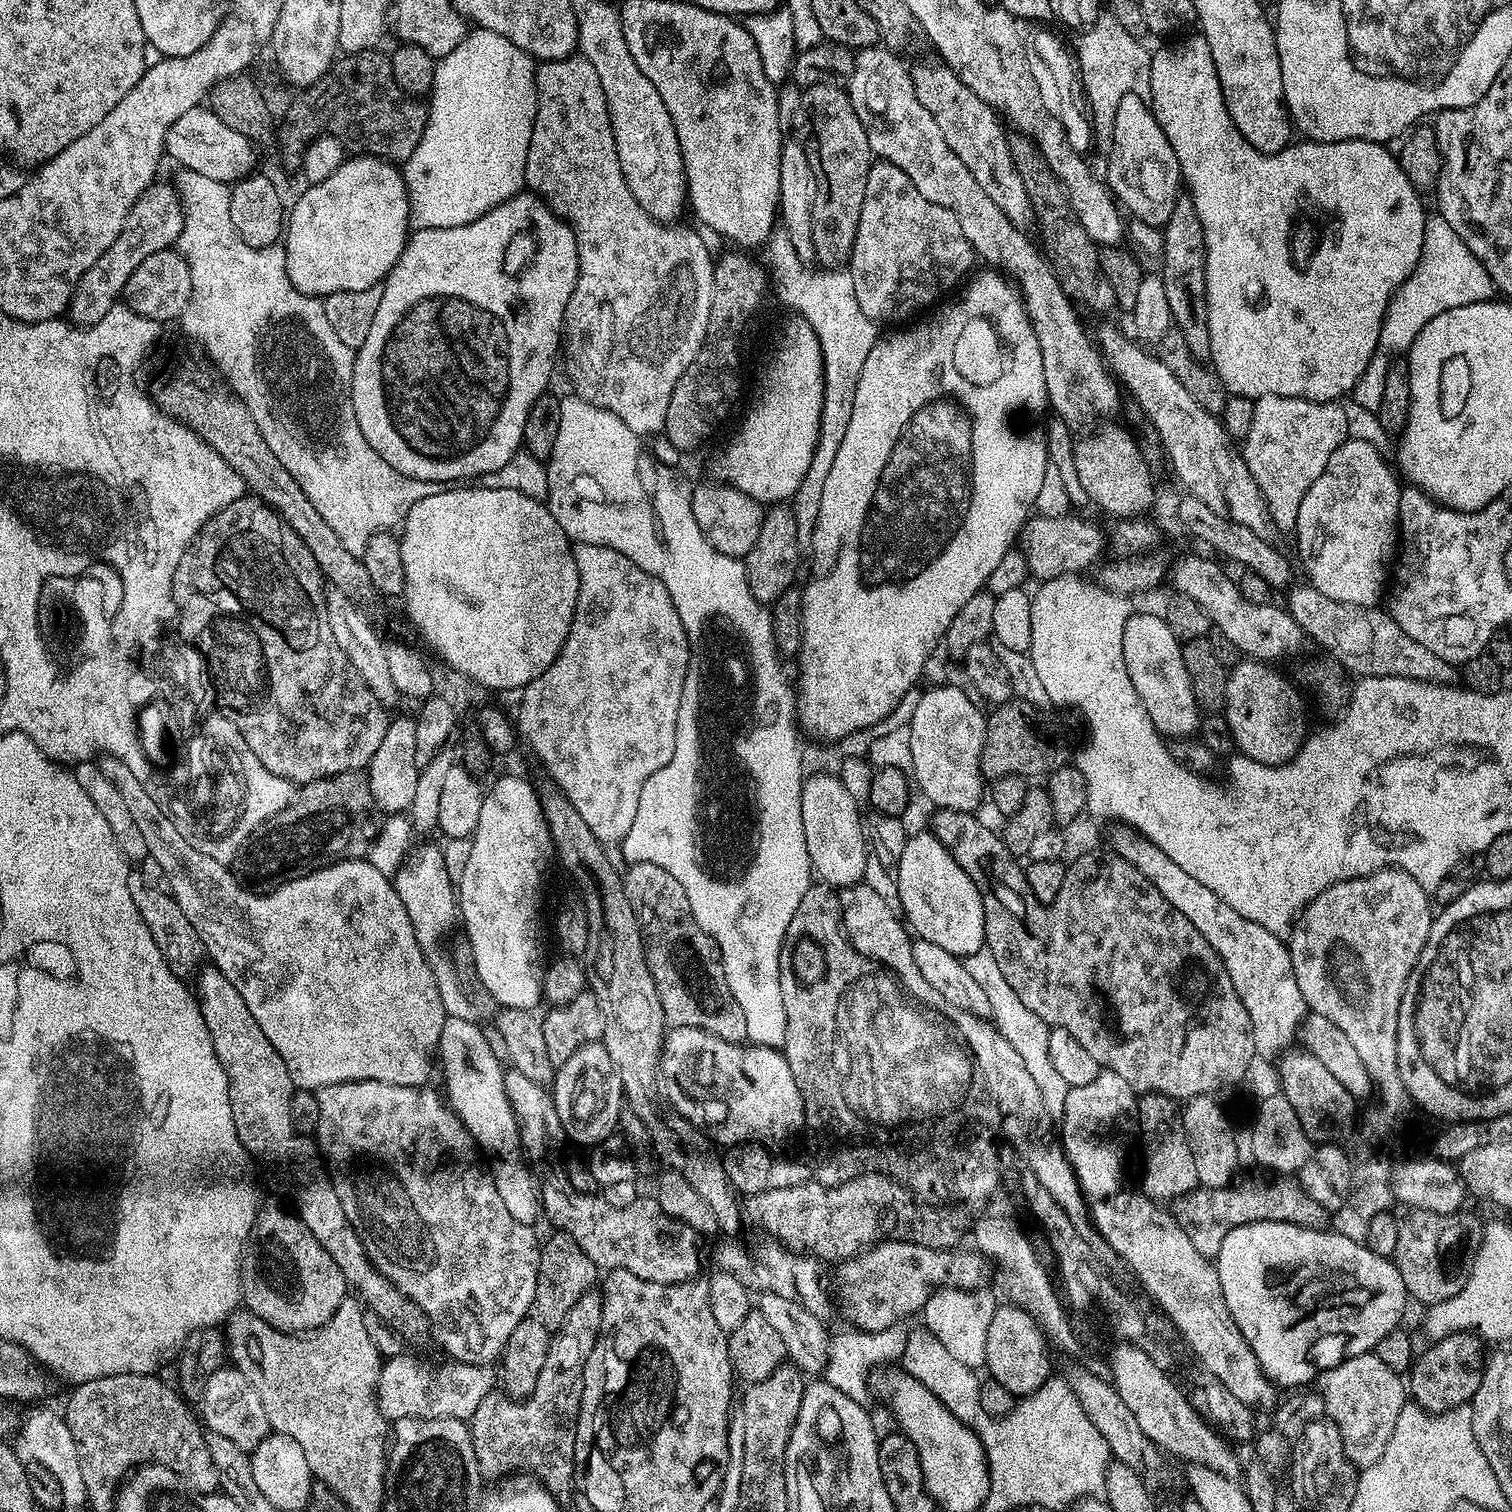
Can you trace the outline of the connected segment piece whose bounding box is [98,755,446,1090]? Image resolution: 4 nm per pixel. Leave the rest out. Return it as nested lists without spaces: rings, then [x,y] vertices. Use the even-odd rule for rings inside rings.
[[[101,755],[98,765],[102,774],[118,786],[118,794],[126,801],[126,806],[130,814],[134,817],[134,823],[138,825],[138,830],[142,833],[142,838],[146,841],[148,856],[162,866],[162,871],[166,878],[170,878],[170,892],[178,906],[182,906],[182,914],[190,918],[190,926],[198,930],[198,938],[204,943],[204,951],[207,959],[217,968],[230,982],[234,982],[234,990],[246,998],[246,1006],[250,1009],[250,1014],[254,1014],[258,1026],[262,1026],[262,1034],[270,1038],[270,1046],[278,1050],[278,1058],[286,1062],[286,1070],[290,1070],[290,1078],[293,1085],[300,1090],[315,1090],[334,1086],[342,1082],[354,1082],[355,1080],[377,1080],[378,1082],[390,1082],[398,1086],[424,1086],[429,1083],[428,1075],[434,1072],[434,1057],[437,1055],[440,1039],[442,1038],[442,1026],[446,1015],[443,1010],[441,995],[438,986],[435,985],[434,974],[423,951],[419,948],[418,939],[415,938],[414,927],[411,925],[410,917],[403,906],[402,900],[396,893],[393,881],[387,876],[383,876],[374,866],[370,866],[367,858],[358,860],[339,860],[337,864],[327,864],[325,868],[319,868],[313,872],[306,872],[303,876],[294,878],[282,886],[278,886],[273,892],[248,892],[236,881],[232,875],[229,865],[216,862],[202,850],[194,850],[186,838],[174,826],[174,822],[169,816],[164,815],[162,806],[150,798],[146,786],[130,774],[130,769],[126,767],[124,760],[119,760],[113,756]]]

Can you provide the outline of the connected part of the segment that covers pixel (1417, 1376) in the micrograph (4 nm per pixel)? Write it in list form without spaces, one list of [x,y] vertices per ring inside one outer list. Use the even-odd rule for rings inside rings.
[[[1474,1331],[1458,1332],[1427,1346],[1421,1356],[1419,1353],[1415,1357],[1406,1380],[1411,1399],[1419,1408],[1433,1414],[1465,1407],[1474,1398],[1484,1373],[1486,1351],[1480,1336]]]

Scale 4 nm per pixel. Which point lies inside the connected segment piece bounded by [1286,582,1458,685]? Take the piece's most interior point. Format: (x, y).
(1366, 641)

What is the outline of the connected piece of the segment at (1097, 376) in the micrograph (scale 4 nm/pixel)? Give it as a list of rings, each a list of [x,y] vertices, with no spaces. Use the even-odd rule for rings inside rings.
[[[883,46],[859,49],[855,53],[851,75],[846,80],[848,97],[866,130],[873,157],[894,162],[925,198],[951,210],[962,225],[962,234],[966,234],[973,253],[979,259],[981,256],[989,260],[992,263],[989,265],[998,266],[1003,275],[1015,281],[1042,350],[1042,374],[1046,374],[1046,394],[1051,411],[1056,411],[1061,422],[1075,434],[1091,429],[1101,418],[1111,417],[1108,416],[1111,412],[1119,410],[1121,385],[1108,371],[1090,332],[1084,329],[1076,313],[1077,305],[1065,292],[1056,269],[1041,249],[1039,252],[1028,241],[1029,233],[1016,228],[1014,222],[998,210],[986,190],[978,186],[974,174],[966,170],[962,158],[946,146],[938,122],[934,122],[930,110],[918,102],[909,65],[904,65],[900,59],[897,53]]]

